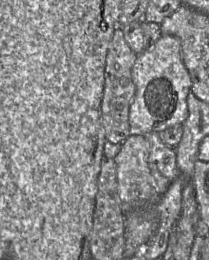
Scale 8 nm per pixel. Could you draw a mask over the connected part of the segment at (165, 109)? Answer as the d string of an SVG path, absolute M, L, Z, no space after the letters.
M162 34L151 47L138 54L132 68L132 78L136 86L135 98L129 111L132 135L160 133L171 126L184 123L189 114L187 96L191 91L192 80L182 59L179 38Z

